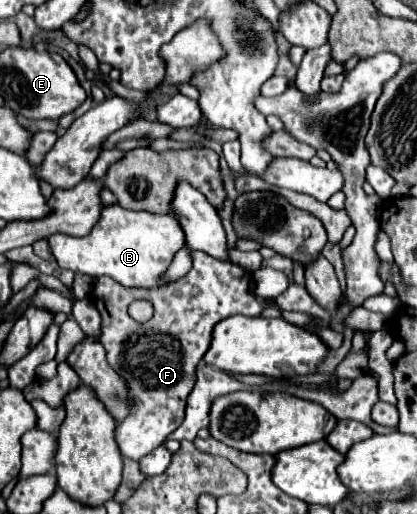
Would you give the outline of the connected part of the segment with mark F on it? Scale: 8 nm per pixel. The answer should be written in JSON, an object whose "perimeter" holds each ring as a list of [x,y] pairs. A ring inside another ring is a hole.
{"perimeter":[[[192,251],[192,271],[184,275],[182,279],[168,283],[162,289],[126,289],[118,285],[110,277],[98,277],[94,281],[94,289],[90,293],[90,301],[98,309],[102,323],[100,323],[100,335],[98,341],[106,349],[106,361],[110,367],[114,367],[120,377],[126,381],[128,387],[128,399],[130,399],[130,413],[126,415],[124,421],[120,421],[114,429],[114,439],[120,447],[120,453],[128,459],[138,461],[140,457],[148,455],[154,451],[158,445],[166,441],[166,437],[182,423],[184,419],[184,407],[186,399],[190,395],[190,389],[194,389],[196,381],[196,365],[204,357],[204,353],[210,347],[210,337],[212,329],[218,321],[230,317],[230,315],[260,315],[262,313],[262,303],[254,297],[250,291],[250,273],[244,271],[242,267],[226,261],[218,261],[202,251]],[[136,299],[146,299],[154,307],[154,315],[146,323],[136,323],[128,315],[128,305]]]}

